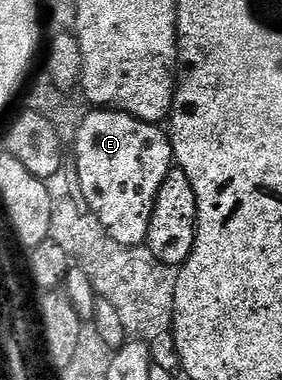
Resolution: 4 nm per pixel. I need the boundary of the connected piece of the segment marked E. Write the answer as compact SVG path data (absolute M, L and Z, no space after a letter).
M94 108L89 112L91 114L87 113L79 124L79 131L72 145L72 161L80 174L76 186L80 191L81 201L85 209L93 212L96 220L104 224L108 236L112 236L116 244L143 245L148 236L148 224L152 220L152 208L160 192L160 184L164 184L168 172L176 166L170 135L161 125L145 122L122 110Z

